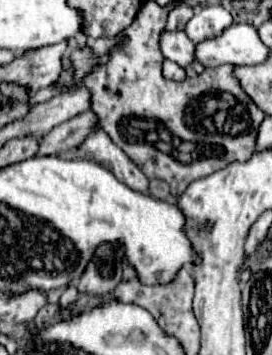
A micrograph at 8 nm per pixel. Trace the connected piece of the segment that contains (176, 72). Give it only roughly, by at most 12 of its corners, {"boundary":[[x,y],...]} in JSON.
{"boundary":[[164,60],[164,78],[178,82],[186,78],[184,68]]}

